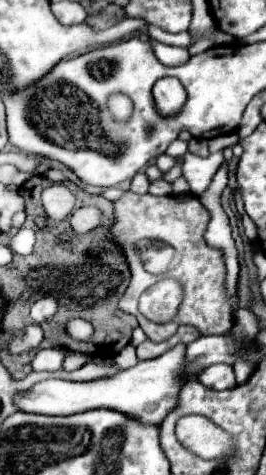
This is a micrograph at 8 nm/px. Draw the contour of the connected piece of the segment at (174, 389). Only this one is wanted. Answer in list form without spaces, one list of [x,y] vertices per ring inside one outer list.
[[[177,344],[159,358],[143,360],[133,368],[121,370],[113,378],[103,378],[95,382],[67,382],[67,380],[45,380],[37,388],[31,388],[17,396],[17,406],[23,412],[69,416],[87,410],[115,410],[141,424],[161,424],[165,416],[179,406],[179,392],[187,382],[187,356],[185,344]]]

